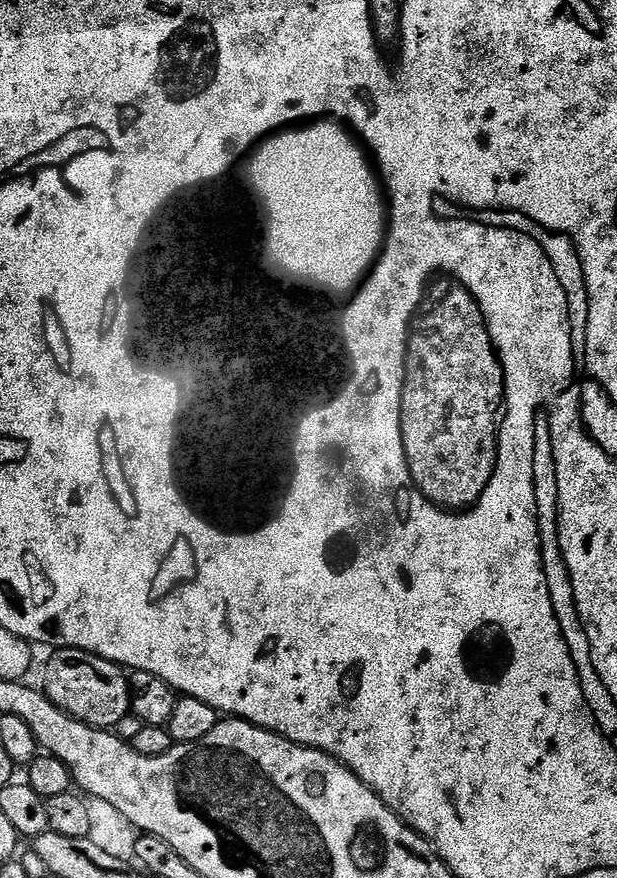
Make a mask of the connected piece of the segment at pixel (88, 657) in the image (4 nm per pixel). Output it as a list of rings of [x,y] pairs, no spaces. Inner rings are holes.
[[[61,648],[53,653],[52,661],[44,672],[42,691],[54,706],[91,728],[112,730],[117,727],[115,724],[129,719],[132,703],[125,669],[86,650]]]

